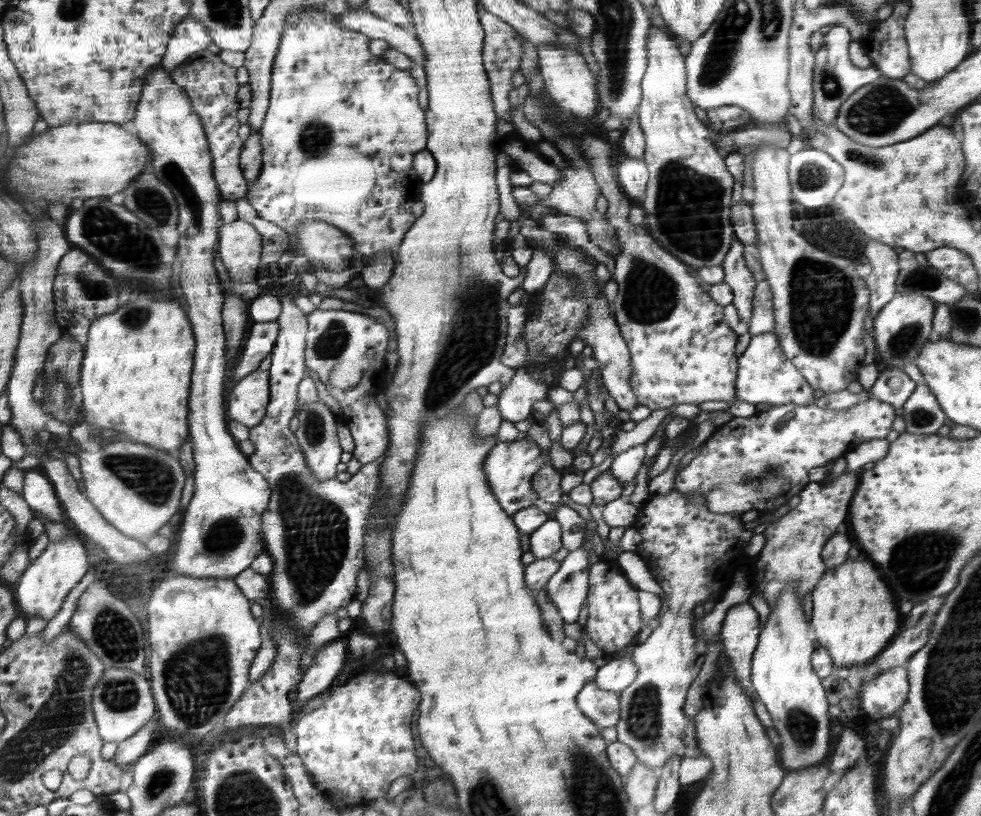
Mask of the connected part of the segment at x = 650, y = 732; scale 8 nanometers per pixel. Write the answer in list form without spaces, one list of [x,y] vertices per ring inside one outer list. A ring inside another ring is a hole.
[[[674,489],[667,496],[652,495],[644,506],[639,508],[636,521],[631,525],[641,536],[642,546],[646,548],[642,550],[644,552],[642,557],[648,556],[652,570],[657,572],[654,578],[664,590],[665,601],[661,601],[661,612],[658,614],[660,625],[652,631],[644,643],[636,644],[633,650],[632,659],[637,666],[638,674],[634,682],[619,693],[621,713],[619,723],[616,724],[617,741],[629,746],[637,760],[654,772],[662,770],[664,764],[667,764],[673,756],[688,758],[700,756],[700,748],[696,744],[698,740],[694,718],[689,719],[683,709],[691,682],[696,680],[703,665],[700,650],[707,650],[696,645],[697,638],[692,634],[695,620],[693,610],[706,600],[719,599],[736,579],[736,575],[749,566],[751,559],[746,554],[745,548],[754,533],[753,530],[744,529],[742,515],[714,513],[708,509],[707,504],[694,507],[686,494]]]

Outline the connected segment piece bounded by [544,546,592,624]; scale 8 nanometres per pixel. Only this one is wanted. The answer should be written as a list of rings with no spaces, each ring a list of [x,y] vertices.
[[[582,546],[570,552],[544,586],[548,600],[558,609],[564,623],[572,624],[578,621],[582,604],[586,602],[586,594],[589,594],[590,552],[592,549],[584,549]]]

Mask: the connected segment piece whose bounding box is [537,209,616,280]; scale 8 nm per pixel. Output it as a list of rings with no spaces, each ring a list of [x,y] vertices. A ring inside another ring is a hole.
[[[552,209],[552,211],[540,216],[537,220],[537,225],[544,230],[549,230],[550,232],[560,234],[565,236],[568,239],[568,243],[573,246],[579,246],[582,249],[585,249],[589,255],[595,258],[598,263],[603,263],[608,268],[610,275],[612,276],[610,280],[614,280],[614,270],[615,270],[615,259],[614,257],[610,257],[604,250],[602,250],[599,246],[596,246],[591,241],[590,236],[587,233],[587,224],[578,216],[570,216],[556,209]]]

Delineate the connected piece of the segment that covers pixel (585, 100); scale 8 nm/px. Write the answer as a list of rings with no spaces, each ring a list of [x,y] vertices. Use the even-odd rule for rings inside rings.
[[[542,44],[538,47],[538,55],[540,74],[552,100],[562,109],[569,110],[574,115],[578,114],[579,120],[594,116],[598,110],[599,99],[596,96],[596,78],[588,70],[580,51],[560,48],[556,44]]]

